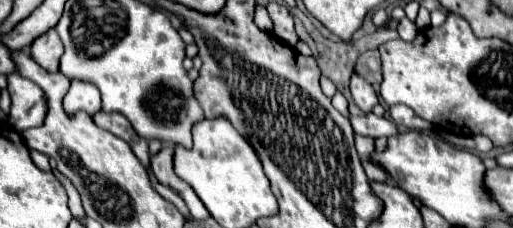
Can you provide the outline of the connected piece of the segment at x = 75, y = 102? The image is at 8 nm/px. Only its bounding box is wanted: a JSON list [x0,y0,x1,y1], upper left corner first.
[63,82,101,116]

